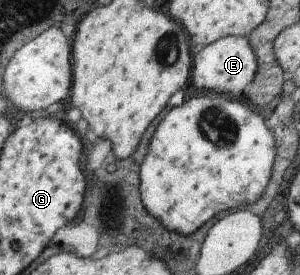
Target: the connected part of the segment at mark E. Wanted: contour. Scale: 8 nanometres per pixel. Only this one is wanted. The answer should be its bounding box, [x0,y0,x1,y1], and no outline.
[189,36,257,99]

